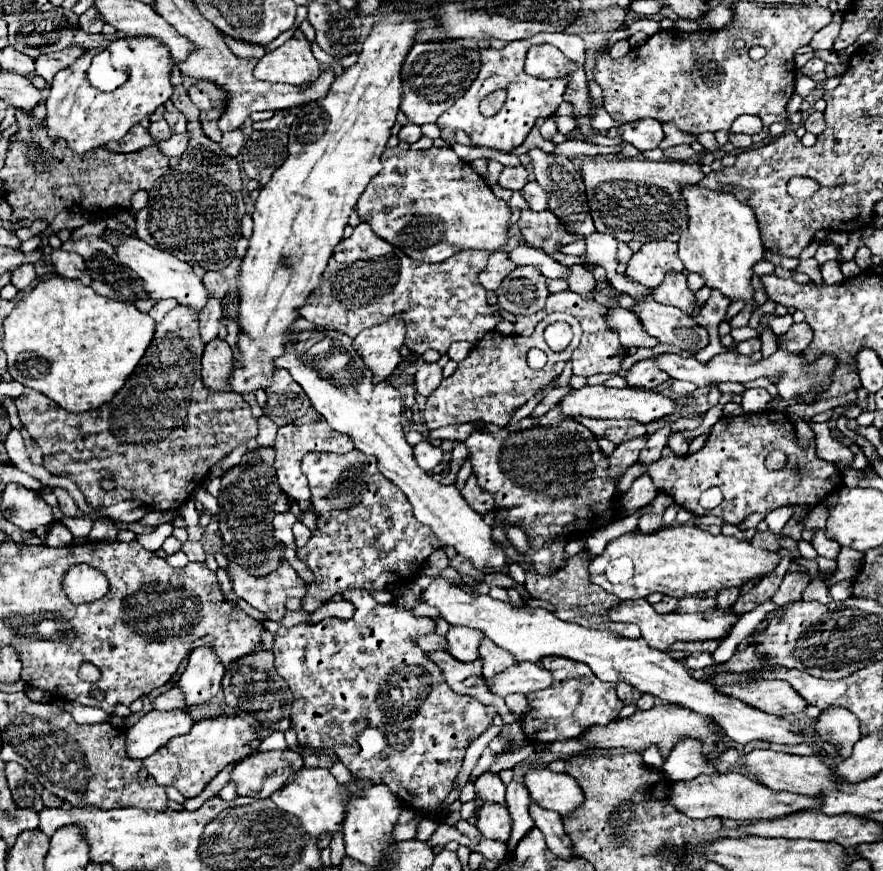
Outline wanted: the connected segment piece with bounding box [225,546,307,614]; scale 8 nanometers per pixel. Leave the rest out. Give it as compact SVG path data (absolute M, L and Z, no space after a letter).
M225 546L225 550L229 558L229 578L231 578L233 590L251 606L267 614L281 604L285 604L287 598L291 596L303 598L307 584L297 576L297 572L289 566L287 560L283 560L277 572L265 578L255 578L235 564L235 558L229 546Z

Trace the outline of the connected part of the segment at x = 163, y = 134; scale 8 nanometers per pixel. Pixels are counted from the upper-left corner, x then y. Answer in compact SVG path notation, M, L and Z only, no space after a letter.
M159 120L159 122L153 122L153 124L149 126L149 134L153 136L153 140L155 140L155 142L161 142L161 140L167 140L167 138L171 136L171 132L169 132L169 124L167 124L165 120Z

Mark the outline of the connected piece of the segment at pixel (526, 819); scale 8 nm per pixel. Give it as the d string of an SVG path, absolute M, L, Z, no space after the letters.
M513 780L507 786L507 810L513 820L511 836L507 842L509 852L513 852L513 848L521 842L521 838L525 836L525 832L529 832L529 828L535 828L533 818L529 816L529 804L531 804L531 798L529 798L527 788L519 784L517 780Z

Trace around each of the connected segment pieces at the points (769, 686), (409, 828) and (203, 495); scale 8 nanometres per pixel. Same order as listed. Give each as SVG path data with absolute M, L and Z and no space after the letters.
M749 680L745 684L725 684L725 688L715 688L719 694L733 696L745 704L775 716L793 716L807 708L805 698L801 698L789 682L785 680Z
M415 812L415 820L409 824L399 824L393 830L393 838L395 840L415 840L417 838L417 826L425 816L421 816L421 812Z
M199 488L199 490L193 494L193 500L195 500L195 502L201 502L205 508L209 508L209 510L213 512L213 516L217 516L219 502L217 498L213 497L205 488Z

